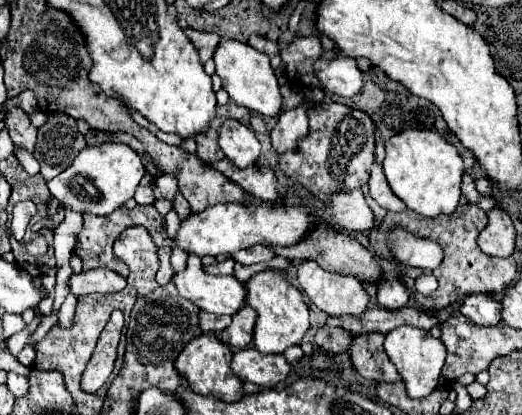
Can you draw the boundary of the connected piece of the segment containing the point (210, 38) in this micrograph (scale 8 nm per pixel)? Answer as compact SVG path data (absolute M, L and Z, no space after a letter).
M186 27L184 33L186 33L188 39L192 41L192 45L198 49L202 63L206 63L206 61L212 57L214 49L216 49L218 43L222 41L216 33L204 33L204 31L196 31L196 29L190 29L190 27Z

